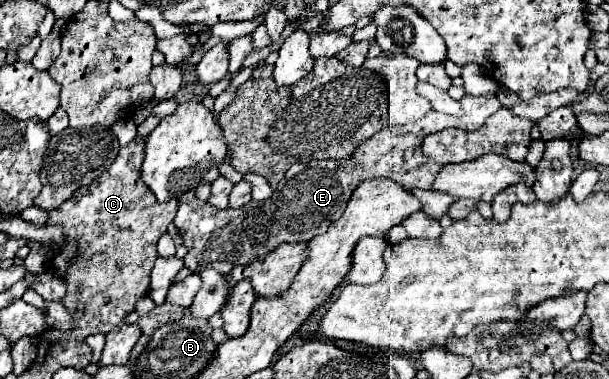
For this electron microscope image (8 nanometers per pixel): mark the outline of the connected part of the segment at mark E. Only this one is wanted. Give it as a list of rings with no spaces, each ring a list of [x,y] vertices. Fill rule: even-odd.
[[[485,95],[485,97],[463,97],[461,99],[461,107],[465,109],[463,117],[453,117],[449,119],[449,115],[445,113],[437,113],[431,111],[427,113],[427,117],[423,117],[417,123],[407,123],[403,127],[397,125],[389,125],[385,129],[381,129],[379,133],[375,133],[375,137],[371,137],[369,141],[365,141],[363,145],[359,145],[357,153],[353,153],[351,159],[347,161],[309,161],[309,163],[295,163],[287,173],[285,179],[281,181],[281,191],[275,191],[267,201],[257,203],[251,201],[241,209],[215,209],[213,205],[209,205],[207,201],[201,199],[191,199],[187,203],[183,203],[177,211],[175,217],[175,227],[181,229],[183,239],[185,239],[185,247],[191,253],[191,259],[195,259],[191,263],[191,269],[201,269],[201,257],[205,251],[209,251],[209,259],[215,255],[215,259],[211,259],[211,267],[217,269],[219,273],[227,275],[231,271],[233,265],[245,265],[249,261],[255,261],[255,257],[263,257],[263,253],[267,253],[267,249],[275,249],[275,245],[283,243],[283,241],[311,241],[313,237],[325,233],[329,229],[329,225],[333,221],[337,221],[345,207],[347,201],[351,199],[353,191],[357,189],[359,183],[367,181],[367,179],[375,179],[375,177],[389,177],[393,181],[397,181],[399,185],[403,185],[407,191],[409,189],[427,189],[427,185],[431,185],[431,177],[435,177],[435,173],[439,173],[439,163],[431,157],[425,157],[421,151],[421,141],[423,137],[449,129],[449,127],[463,127],[463,129],[479,129],[487,117],[491,117],[497,111],[499,99],[495,95]]]

